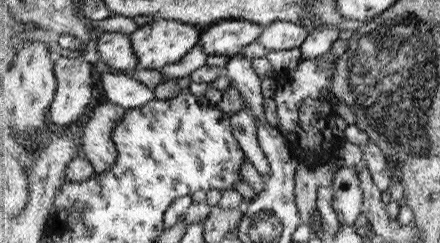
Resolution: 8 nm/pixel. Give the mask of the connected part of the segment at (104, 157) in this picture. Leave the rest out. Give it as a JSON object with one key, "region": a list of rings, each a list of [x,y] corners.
{"region":[[[111,100],[96,108],[86,124],[82,153],[94,163],[98,173],[108,171],[118,161],[118,148],[114,142],[114,130],[126,118],[129,109]]]}

